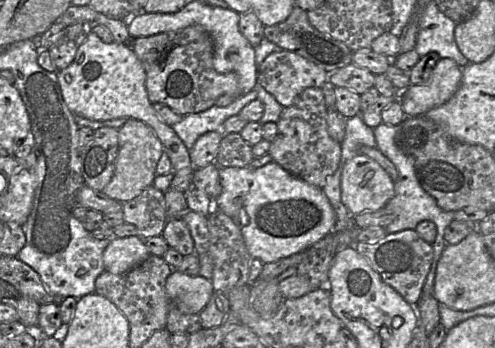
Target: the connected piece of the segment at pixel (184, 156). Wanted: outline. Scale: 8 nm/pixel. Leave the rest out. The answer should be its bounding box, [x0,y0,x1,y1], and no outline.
[56,31,195,173]

